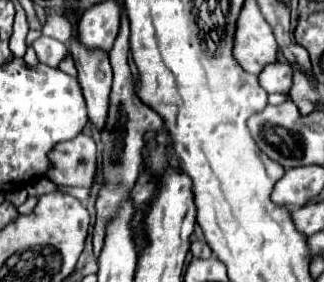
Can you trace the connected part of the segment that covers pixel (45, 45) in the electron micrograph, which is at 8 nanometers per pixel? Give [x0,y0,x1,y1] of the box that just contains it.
[32,36,66,68]

